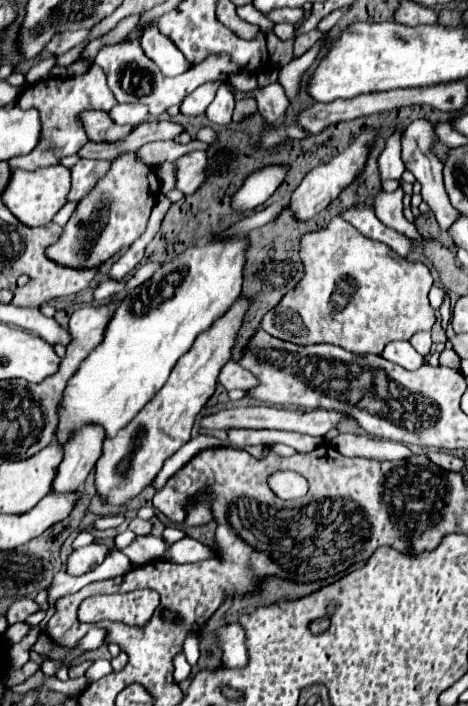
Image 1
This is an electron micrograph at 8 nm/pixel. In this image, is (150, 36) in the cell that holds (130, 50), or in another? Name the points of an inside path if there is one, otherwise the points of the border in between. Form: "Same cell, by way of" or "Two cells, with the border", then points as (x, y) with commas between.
Two cells, with the border (139, 40), (143, 52), (146, 52), (146, 55), (151, 60), (154, 60), (155, 64), (158, 64), (161, 72), (165, 75)

